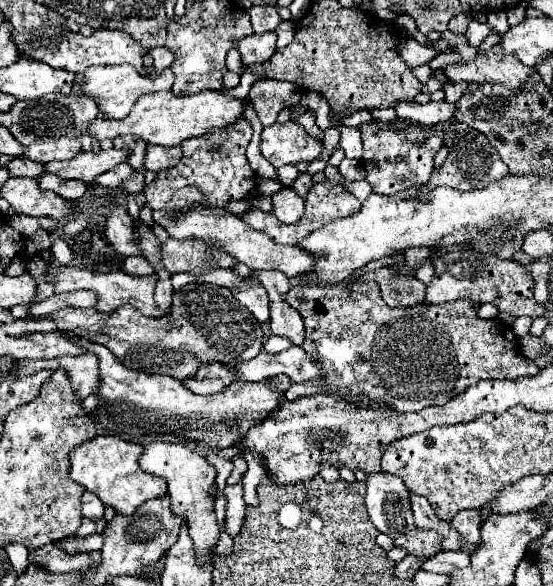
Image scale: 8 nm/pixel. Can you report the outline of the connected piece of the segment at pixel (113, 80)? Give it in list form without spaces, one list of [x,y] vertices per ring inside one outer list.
[[[116,65],[116,67],[88,67],[84,71],[84,81],[78,89],[78,93],[90,95],[96,99],[100,115],[104,119],[124,119],[130,113],[130,107],[136,103],[138,97],[158,93],[158,91],[168,91],[174,83],[174,73],[170,69],[164,69],[158,77],[150,79],[140,75],[132,65]]]

